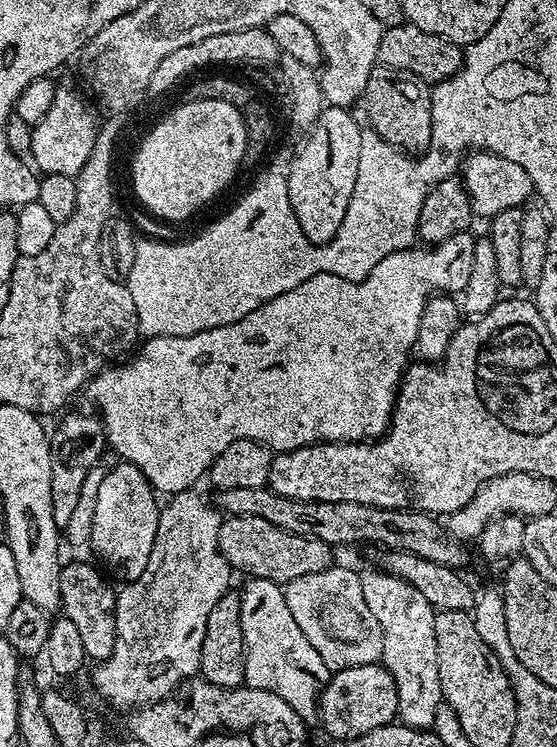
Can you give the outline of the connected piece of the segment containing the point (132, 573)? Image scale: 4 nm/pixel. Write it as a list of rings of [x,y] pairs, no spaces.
[[[128,461],[116,464],[107,469],[98,489],[89,545],[105,558],[120,582],[131,582],[141,576],[149,562],[161,507],[155,489],[138,467]]]

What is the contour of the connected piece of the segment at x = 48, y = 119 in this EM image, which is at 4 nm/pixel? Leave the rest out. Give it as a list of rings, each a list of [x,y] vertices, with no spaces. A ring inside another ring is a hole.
[[[59,83],[47,112],[32,128],[30,156],[35,167],[44,174],[75,177],[90,156],[99,128],[96,114],[83,96],[70,85]]]

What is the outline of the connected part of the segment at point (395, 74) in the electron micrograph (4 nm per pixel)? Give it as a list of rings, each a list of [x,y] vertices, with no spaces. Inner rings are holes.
[[[377,63],[376,67],[370,70],[362,104],[368,107],[371,129],[396,148],[403,148],[409,154],[422,154],[430,146],[432,88],[429,81],[418,78],[418,74]]]

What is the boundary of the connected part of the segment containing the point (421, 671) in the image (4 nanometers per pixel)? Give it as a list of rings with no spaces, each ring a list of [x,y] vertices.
[[[379,567],[363,569],[360,572],[360,581],[362,582],[362,598],[366,598],[366,606],[370,606],[374,618],[378,618],[382,626],[380,660],[385,670],[394,678],[394,686],[398,690],[396,715],[399,723],[411,728],[432,730],[434,729],[434,714],[438,714],[438,706],[444,699],[438,678],[438,642],[434,638],[434,618],[437,610],[410,582],[403,581],[392,573],[381,571]]]

